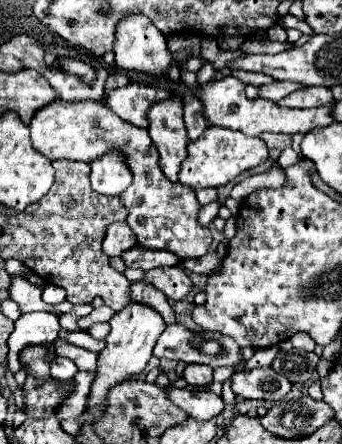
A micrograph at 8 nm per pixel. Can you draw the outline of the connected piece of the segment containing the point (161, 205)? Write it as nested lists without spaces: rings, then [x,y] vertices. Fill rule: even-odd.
[[[53,100],[33,114],[29,128],[33,148],[43,152],[49,160],[69,158],[91,162],[107,148],[123,150],[129,168],[133,170],[133,184],[119,198],[129,212],[127,224],[135,232],[139,244],[153,250],[169,250],[179,258],[201,258],[209,252],[211,232],[197,220],[201,204],[197,202],[195,192],[179,182],[171,182],[163,174],[159,166],[159,150],[153,148],[153,140],[145,128],[121,120],[103,102],[95,100]]]

